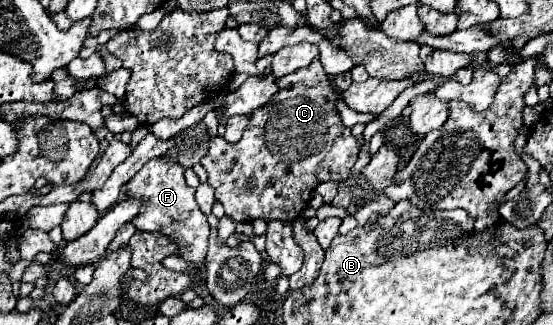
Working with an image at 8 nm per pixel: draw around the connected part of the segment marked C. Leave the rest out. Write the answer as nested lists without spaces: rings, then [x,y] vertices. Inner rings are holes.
[[[313,60],[307,68],[277,78],[277,84],[279,92],[269,100],[271,112],[265,108],[255,110],[247,132],[235,144],[229,144],[221,136],[211,138],[209,154],[201,162],[209,174],[209,186],[215,190],[215,198],[225,206],[225,214],[233,222],[251,222],[257,218],[265,222],[295,222],[297,218],[301,218],[301,212],[307,208],[311,194],[319,182],[341,182],[349,176],[351,168],[357,162],[359,150],[365,144],[363,138],[355,138],[351,130],[343,126],[341,116],[335,108],[337,94],[333,92],[333,82],[325,74],[319,60]]]

